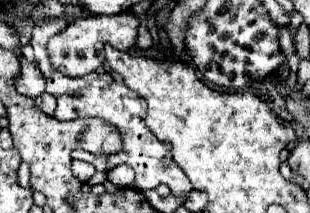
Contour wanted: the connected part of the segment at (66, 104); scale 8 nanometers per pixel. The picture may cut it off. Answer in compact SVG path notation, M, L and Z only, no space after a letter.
M64 18L36 20L34 34L30 40L30 44L34 48L36 62L48 82L46 92L58 100L58 108L54 112L54 118L74 120L74 118L84 118L84 116L98 116L98 118L112 122L122 132L122 138L124 138L124 148L114 156L92 156L84 150L76 149L71 153L72 159L90 162L98 172L108 172L114 166L128 164L136 172L136 182L138 182L140 190L152 190L160 184L166 184L174 196L190 194L190 190L194 190L194 186L190 184L190 180L186 180L186 174L182 172L182 168L178 168L178 164L174 164L174 158L170 156L170 144L162 144L150 132L150 128L146 128L146 102L142 100L142 96L132 92L126 84L116 82L110 74L100 76L100 74L93 72L82 77L70 78L50 66L48 54L42 54L42 52L46 52L46 44L48 44L50 36L56 36L58 32L62 32L62 28L66 28L66 24L68 22Z

